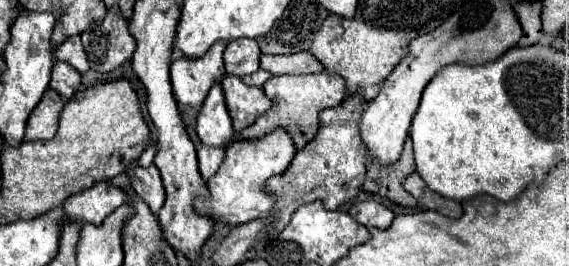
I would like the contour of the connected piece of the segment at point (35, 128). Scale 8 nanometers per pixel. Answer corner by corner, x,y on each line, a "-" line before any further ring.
47,90
41,102
35,106
35,110
29,116
23,142
53,138
59,128
59,116
63,106
65,106
65,100
55,90

